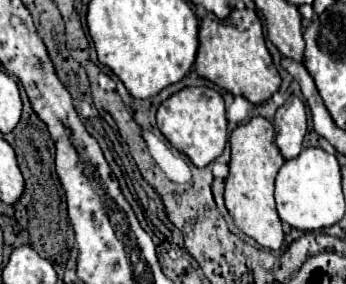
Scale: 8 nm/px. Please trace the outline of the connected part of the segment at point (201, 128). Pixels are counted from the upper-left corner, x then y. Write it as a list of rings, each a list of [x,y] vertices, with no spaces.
[[[186,87],[174,93],[170,99],[166,99],[158,107],[156,121],[158,121],[158,129],[162,131],[162,135],[178,151],[186,153],[196,167],[206,167],[216,157],[220,157],[228,141],[228,131],[226,131],[228,119],[226,119],[224,99],[218,91],[210,87]]]

